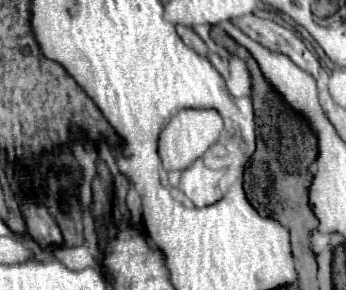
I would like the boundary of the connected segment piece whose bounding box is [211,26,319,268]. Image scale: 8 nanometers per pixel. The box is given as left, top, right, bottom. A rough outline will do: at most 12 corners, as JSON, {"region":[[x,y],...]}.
{"region":[[219,26],[211,38],[253,78],[257,150],[245,168],[255,210],[291,232],[315,268],[309,206],[317,134]]}

